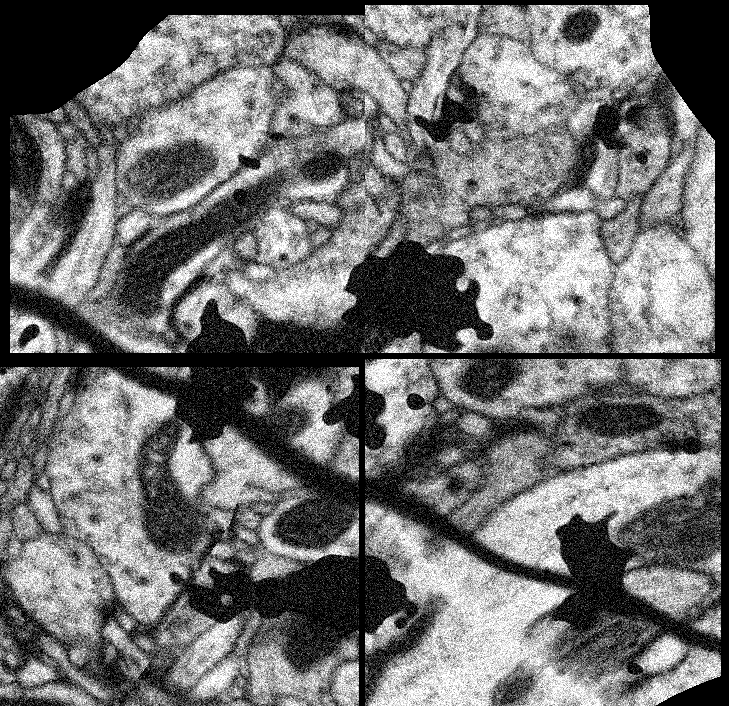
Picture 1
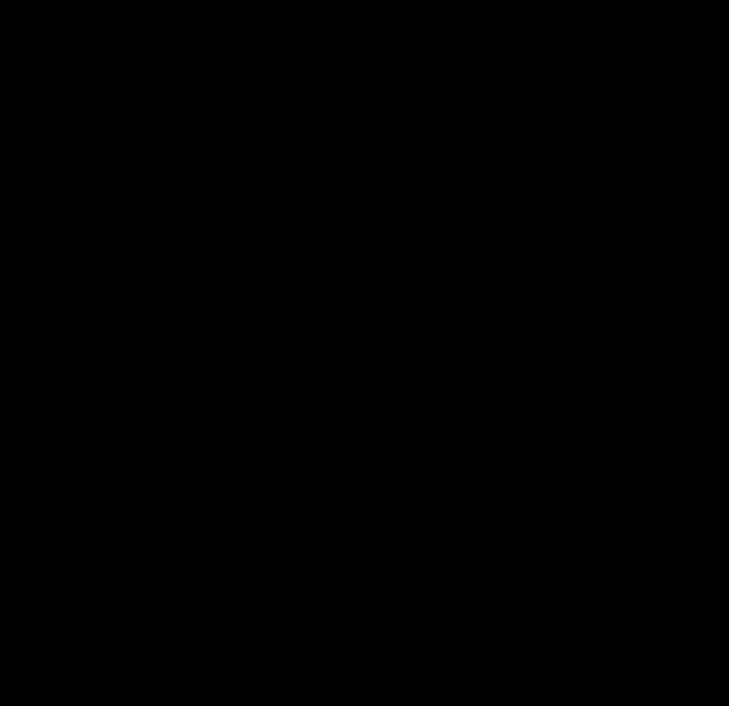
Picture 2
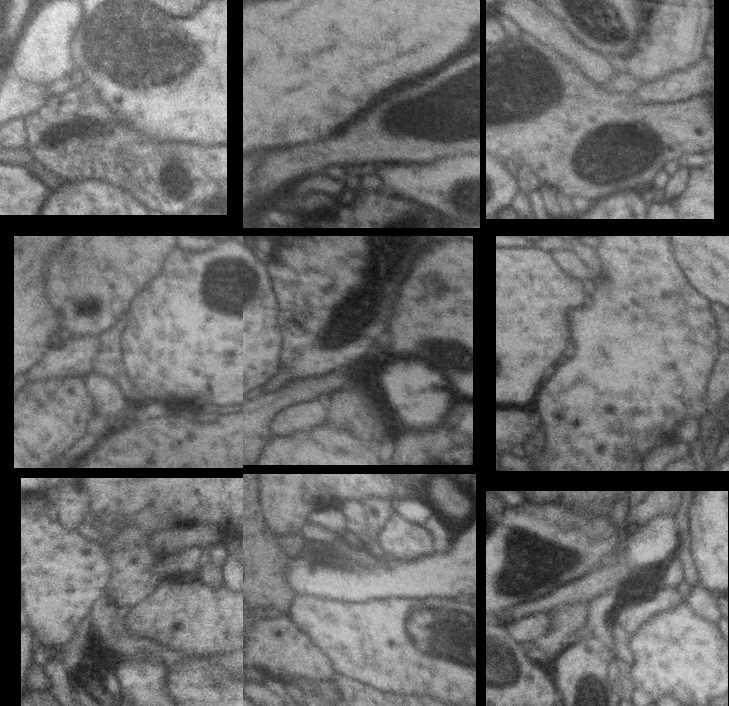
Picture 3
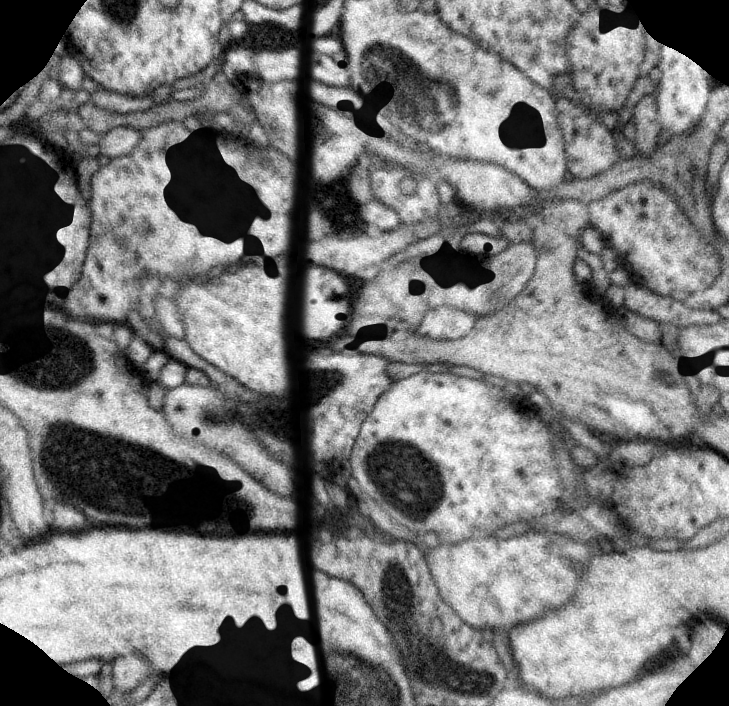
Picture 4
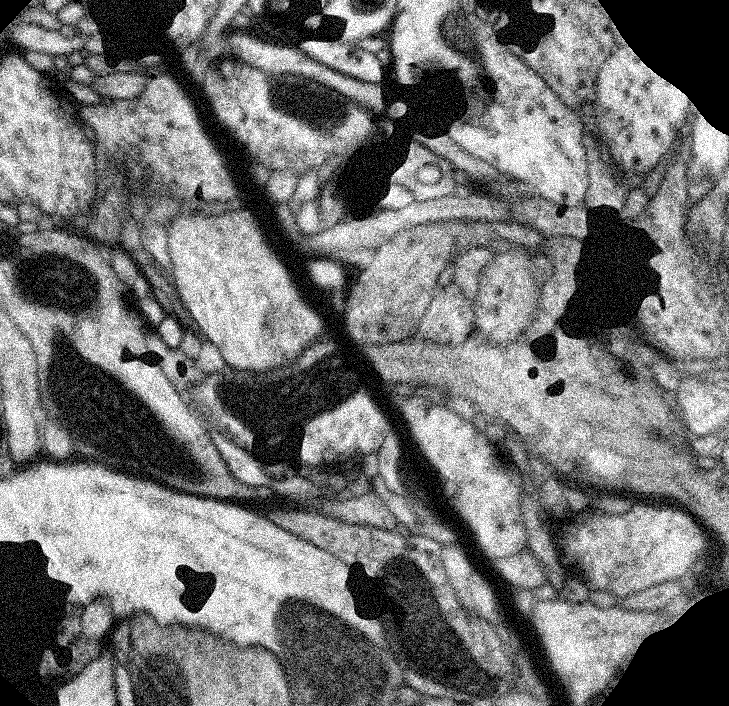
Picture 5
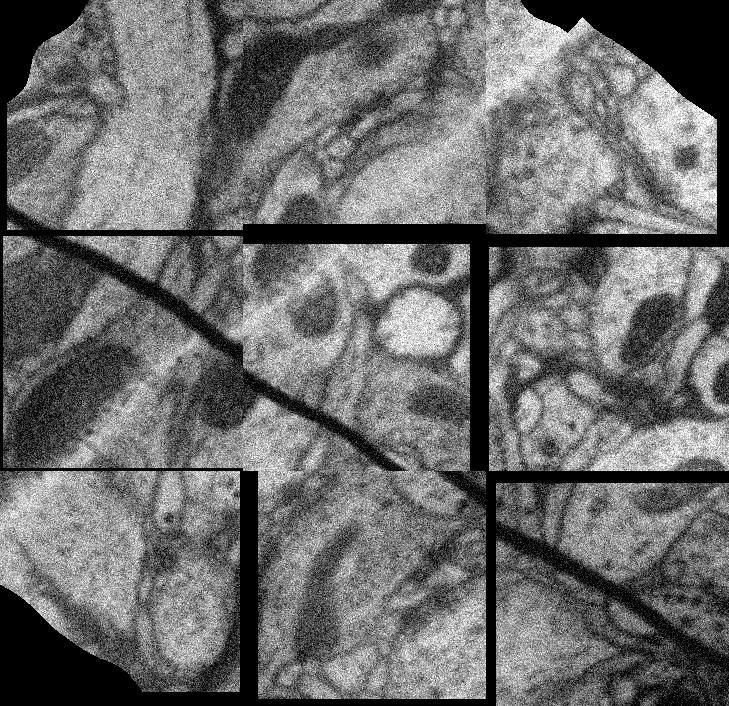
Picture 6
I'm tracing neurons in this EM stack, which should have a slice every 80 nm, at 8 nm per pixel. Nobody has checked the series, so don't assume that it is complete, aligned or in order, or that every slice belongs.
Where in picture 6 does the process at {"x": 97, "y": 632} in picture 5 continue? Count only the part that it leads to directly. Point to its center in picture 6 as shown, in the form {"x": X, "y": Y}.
{"x": 105, "y": 89}

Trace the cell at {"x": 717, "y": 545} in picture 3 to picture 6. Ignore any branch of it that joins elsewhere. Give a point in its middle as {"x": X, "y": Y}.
{"x": 690, "y": 125}

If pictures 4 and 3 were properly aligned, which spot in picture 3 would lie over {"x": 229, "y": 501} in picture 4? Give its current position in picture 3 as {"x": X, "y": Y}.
{"x": 402, "y": 129}

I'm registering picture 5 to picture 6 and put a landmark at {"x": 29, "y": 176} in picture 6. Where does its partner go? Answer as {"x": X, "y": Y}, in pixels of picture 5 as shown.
{"x": 176, "y": 666}

